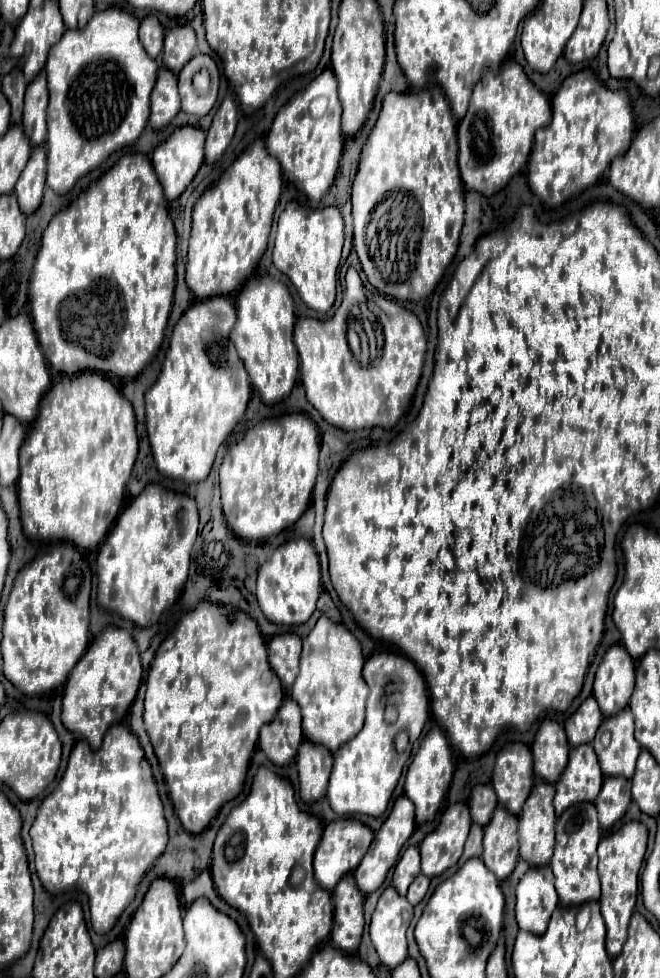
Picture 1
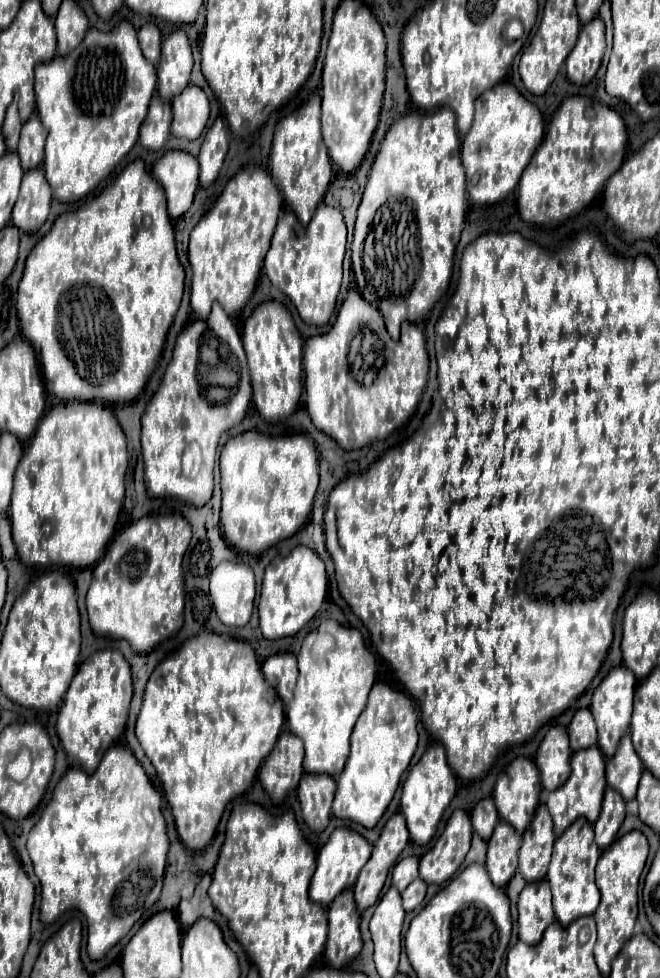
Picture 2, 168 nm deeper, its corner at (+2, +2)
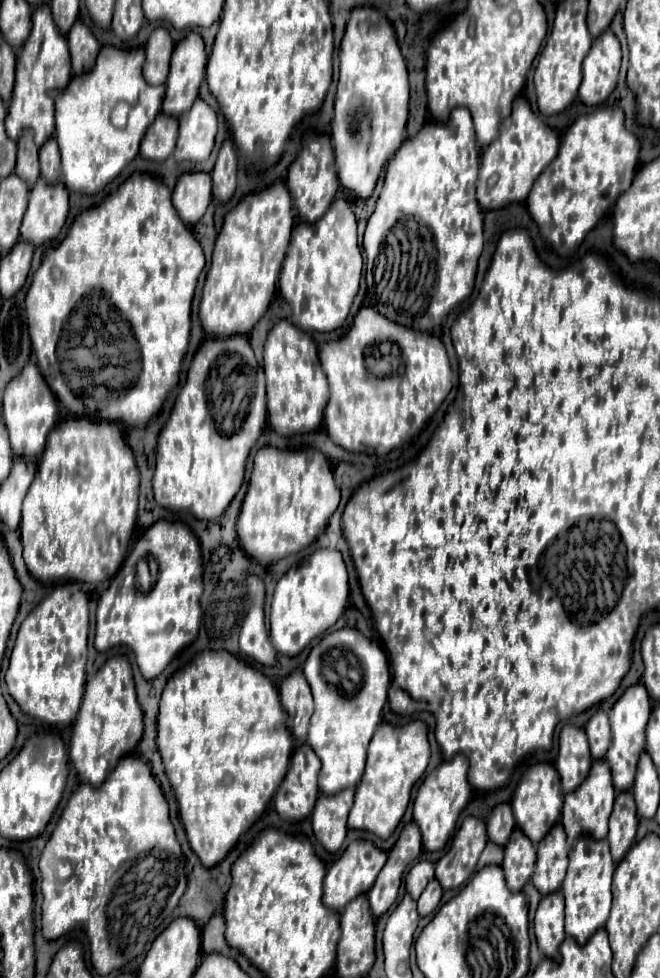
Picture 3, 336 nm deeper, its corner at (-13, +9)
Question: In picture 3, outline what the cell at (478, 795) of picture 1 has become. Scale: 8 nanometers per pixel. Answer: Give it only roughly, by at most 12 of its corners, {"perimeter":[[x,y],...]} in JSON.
{"perimeter":[[510,803],[488,817],[488,839],[504,847],[516,821]]}

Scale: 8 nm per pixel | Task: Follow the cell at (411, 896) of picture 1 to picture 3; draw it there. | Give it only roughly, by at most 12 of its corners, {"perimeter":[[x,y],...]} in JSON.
{"perimeter":[[436,879],[426,885],[418,899],[420,915],[432,913],[442,897]]}

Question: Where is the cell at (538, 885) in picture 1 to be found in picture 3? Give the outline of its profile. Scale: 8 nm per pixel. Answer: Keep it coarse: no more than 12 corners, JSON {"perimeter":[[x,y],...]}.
{"perimeter":[[564,893],[544,895],[534,917],[542,955],[558,959]]}

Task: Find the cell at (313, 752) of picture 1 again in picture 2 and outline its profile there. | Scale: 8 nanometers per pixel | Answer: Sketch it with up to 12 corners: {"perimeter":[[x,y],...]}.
{"perimeter":[[305,774],[297,788],[311,832],[331,818],[335,780]]}

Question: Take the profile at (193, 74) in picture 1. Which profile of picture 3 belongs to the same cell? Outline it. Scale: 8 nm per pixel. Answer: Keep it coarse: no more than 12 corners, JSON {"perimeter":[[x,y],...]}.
{"perimeter":[[198,97],[180,115],[176,161],[206,161],[216,111]]}

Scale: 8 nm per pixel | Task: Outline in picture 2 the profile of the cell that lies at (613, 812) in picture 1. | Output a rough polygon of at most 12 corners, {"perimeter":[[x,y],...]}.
{"perimeter":[[605,790],[601,814],[593,826],[595,844],[613,844],[625,818],[625,800]]}

